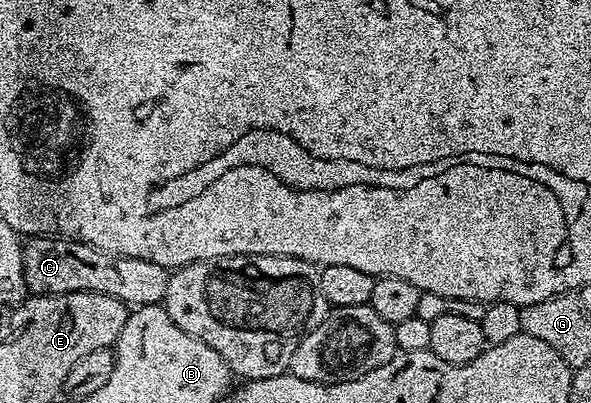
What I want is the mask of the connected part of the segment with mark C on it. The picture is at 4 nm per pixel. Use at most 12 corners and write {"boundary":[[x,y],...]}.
{"boundary":[[29,236],[36,296],[97,292],[163,305],[170,272],[63,236]]}

